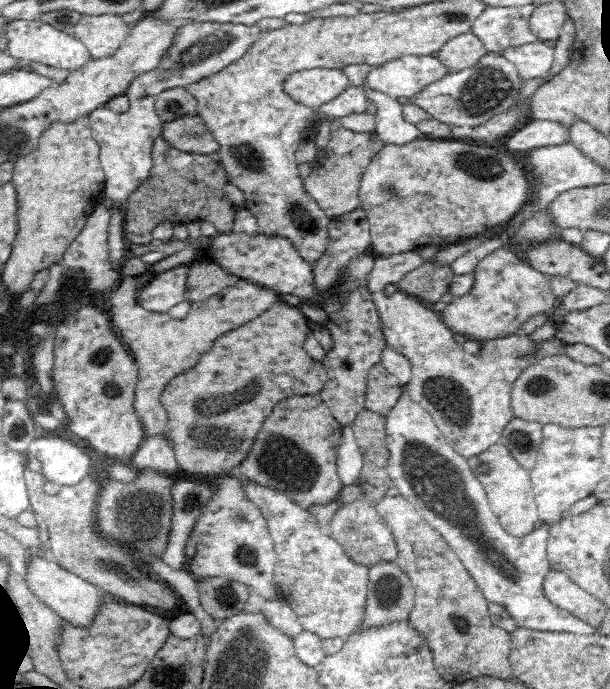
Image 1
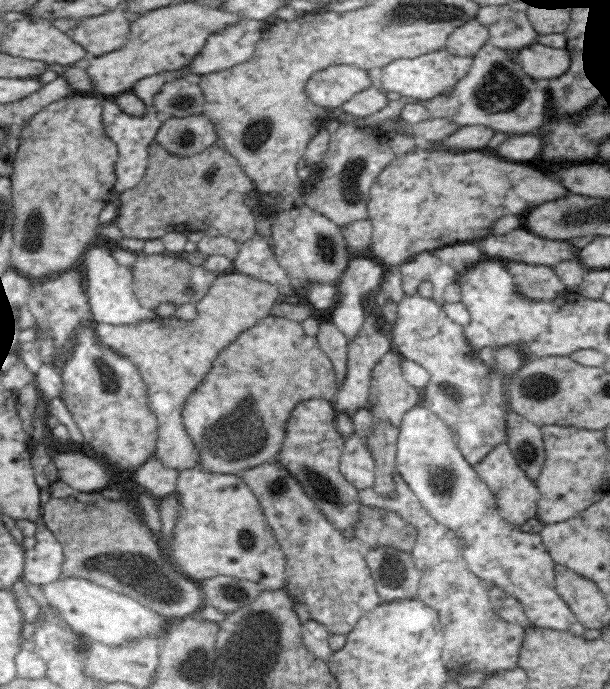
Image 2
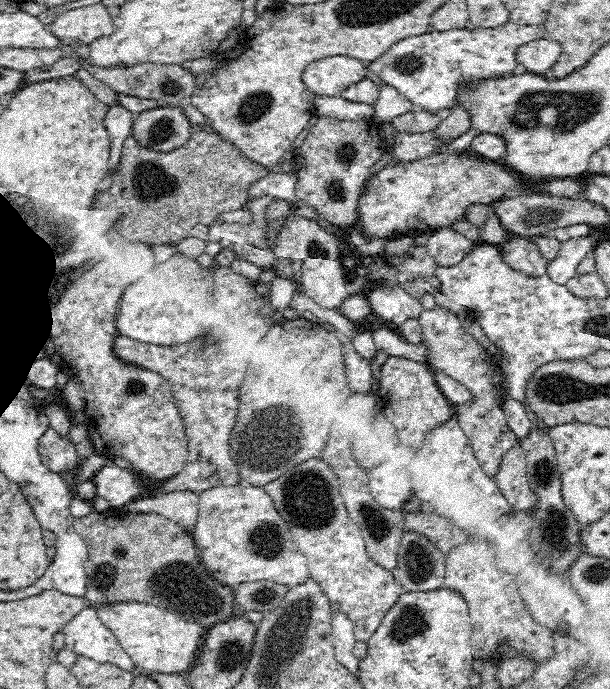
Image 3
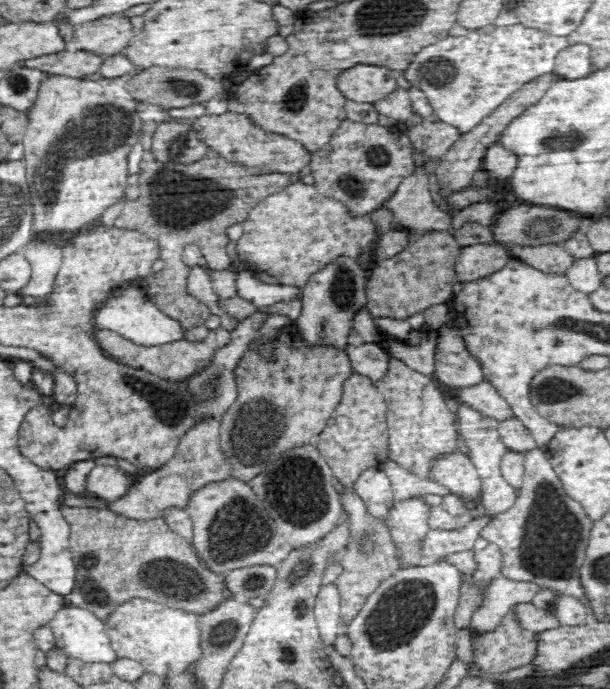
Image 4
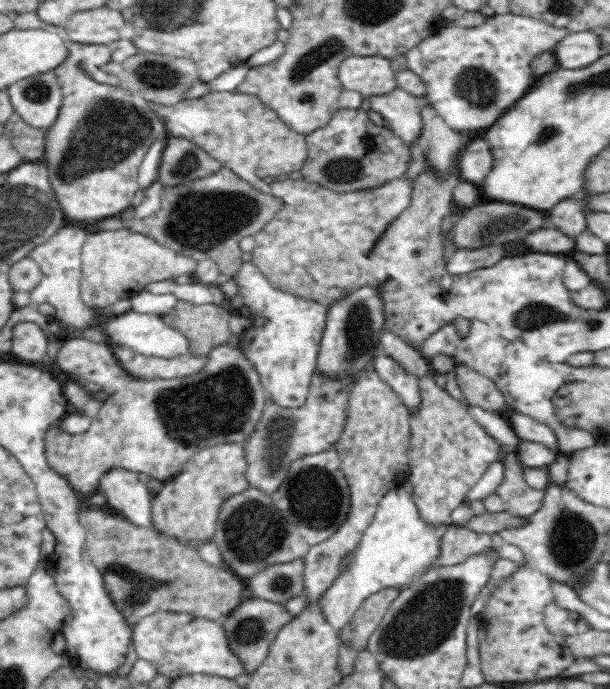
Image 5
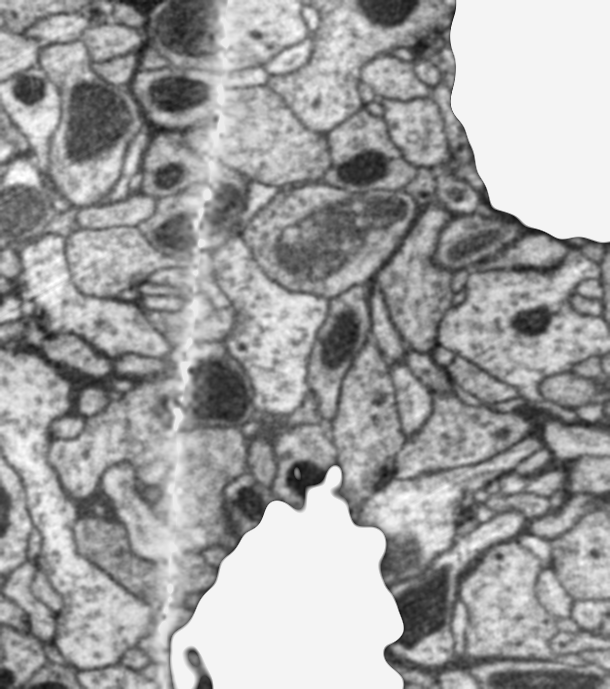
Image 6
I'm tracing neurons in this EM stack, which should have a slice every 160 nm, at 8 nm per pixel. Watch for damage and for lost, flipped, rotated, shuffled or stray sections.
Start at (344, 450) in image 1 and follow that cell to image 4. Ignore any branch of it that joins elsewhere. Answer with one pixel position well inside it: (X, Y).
(374, 487)

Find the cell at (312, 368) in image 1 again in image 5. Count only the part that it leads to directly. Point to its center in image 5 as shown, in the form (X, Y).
(285, 436)

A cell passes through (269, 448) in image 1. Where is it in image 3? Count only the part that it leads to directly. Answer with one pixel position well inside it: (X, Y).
(382, 529)

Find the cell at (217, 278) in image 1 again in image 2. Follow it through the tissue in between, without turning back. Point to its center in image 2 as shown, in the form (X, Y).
(160, 279)

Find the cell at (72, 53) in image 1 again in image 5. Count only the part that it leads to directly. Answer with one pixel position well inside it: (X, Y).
(6, 60)

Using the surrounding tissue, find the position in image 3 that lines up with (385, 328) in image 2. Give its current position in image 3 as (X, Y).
(395, 327)

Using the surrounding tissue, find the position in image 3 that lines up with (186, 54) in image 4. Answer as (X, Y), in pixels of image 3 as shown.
(165, 45)

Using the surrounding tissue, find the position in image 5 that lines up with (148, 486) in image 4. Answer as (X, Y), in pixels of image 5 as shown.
(161, 495)

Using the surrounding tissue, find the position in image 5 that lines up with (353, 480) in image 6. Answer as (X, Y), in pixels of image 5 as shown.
(365, 496)

